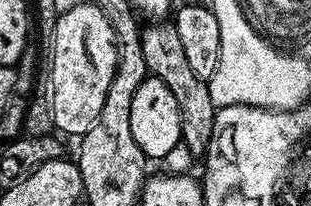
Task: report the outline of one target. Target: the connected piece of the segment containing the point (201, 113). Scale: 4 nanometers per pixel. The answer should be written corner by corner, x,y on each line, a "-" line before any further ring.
159,20
154,24
144,25
139,39
148,75
159,78
163,84
168,85
169,92
173,92
173,97
177,100
183,129
181,141
187,144
195,160
202,159
209,148
209,140
213,140
213,120
217,109
213,96
209,96
206,81
199,78
193,68
189,68
189,59
185,56
180,37
177,36
174,21

